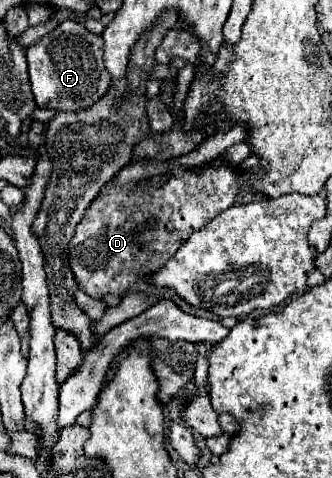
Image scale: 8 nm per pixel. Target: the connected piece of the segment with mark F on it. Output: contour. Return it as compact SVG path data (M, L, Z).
M64 20L58 28L54 28L50 34L46 34L40 42L30 46L26 50L26 58L28 58L32 94L34 94L38 108L50 108L50 110L56 110L56 112L88 110L110 88L110 74L106 74L106 66L104 66L104 60L102 60L102 36L96 36L90 30L86 30L86 26L82 22Z

